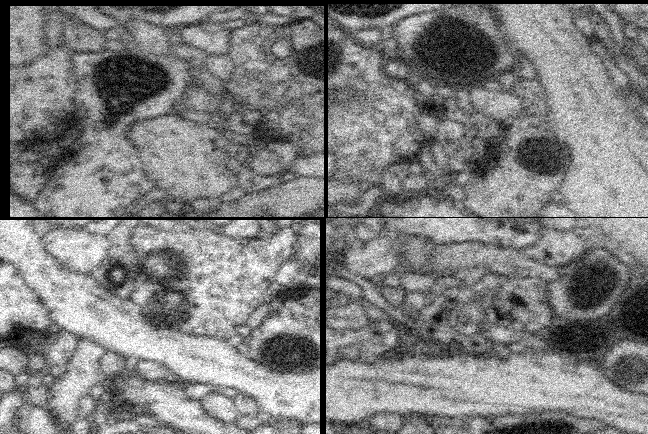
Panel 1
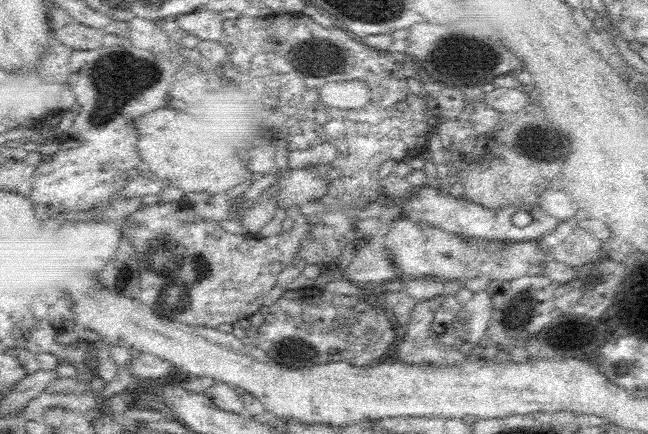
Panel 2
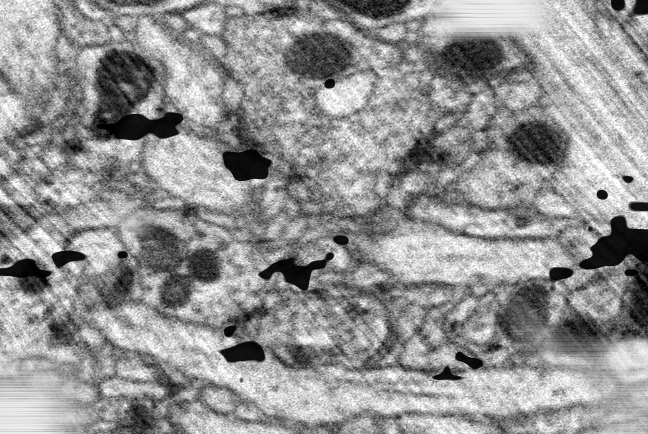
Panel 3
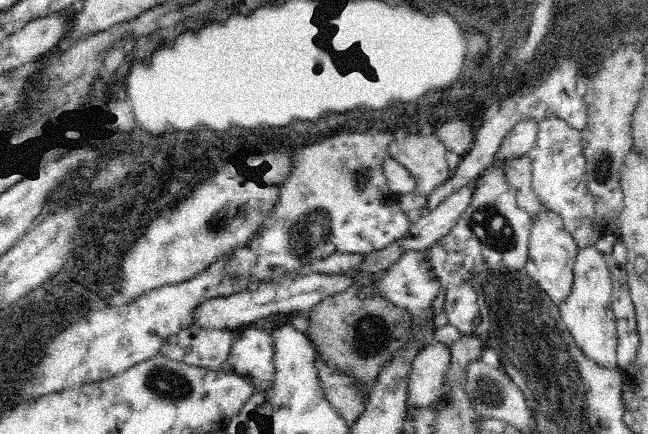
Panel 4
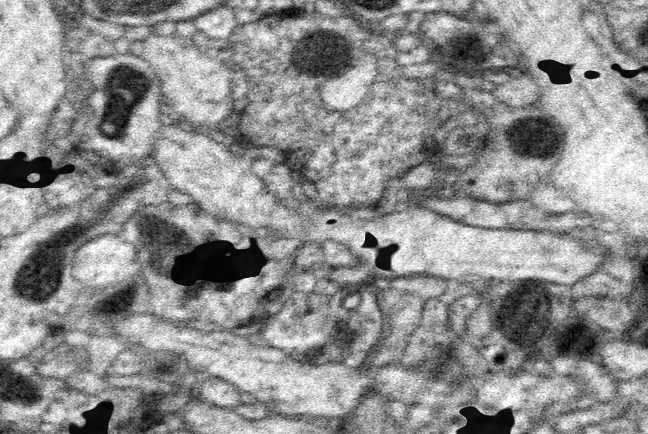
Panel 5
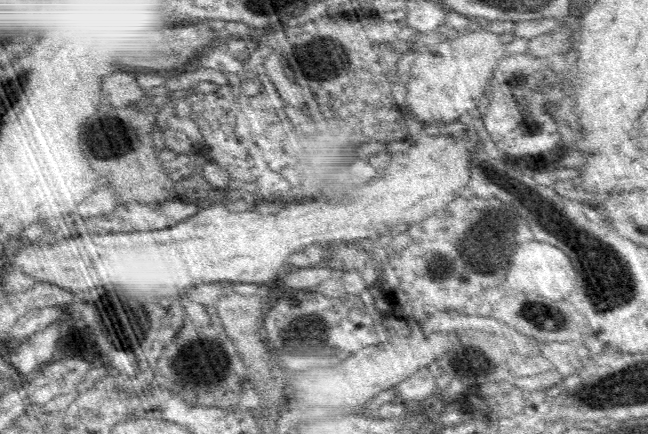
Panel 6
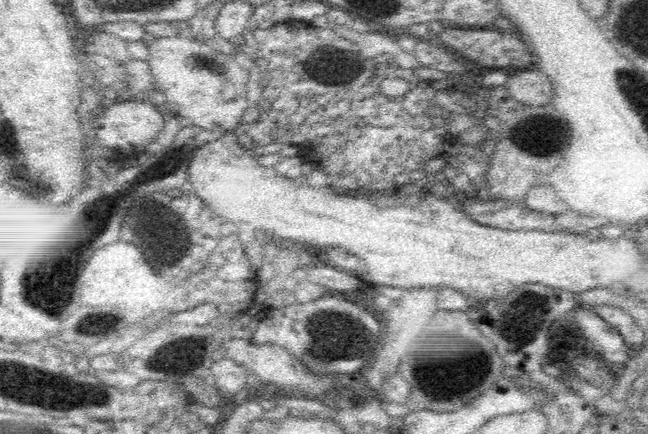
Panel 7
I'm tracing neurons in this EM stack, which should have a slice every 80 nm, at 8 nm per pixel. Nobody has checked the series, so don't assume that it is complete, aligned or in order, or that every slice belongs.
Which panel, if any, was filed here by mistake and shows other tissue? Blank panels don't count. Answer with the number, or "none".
4

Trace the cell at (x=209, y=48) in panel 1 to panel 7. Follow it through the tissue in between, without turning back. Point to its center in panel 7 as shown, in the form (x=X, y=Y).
(x=235, y=18)

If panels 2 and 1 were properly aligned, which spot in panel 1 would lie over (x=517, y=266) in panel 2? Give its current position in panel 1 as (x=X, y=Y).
(x=517, y=270)

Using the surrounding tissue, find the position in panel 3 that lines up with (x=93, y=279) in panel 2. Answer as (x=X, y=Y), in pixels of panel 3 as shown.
(x=94, y=276)

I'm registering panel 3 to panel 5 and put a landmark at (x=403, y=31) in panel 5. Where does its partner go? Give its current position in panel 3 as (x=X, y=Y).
(x=410, y=39)

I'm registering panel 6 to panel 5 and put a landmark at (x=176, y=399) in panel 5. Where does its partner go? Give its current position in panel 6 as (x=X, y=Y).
(x=463, y=397)

